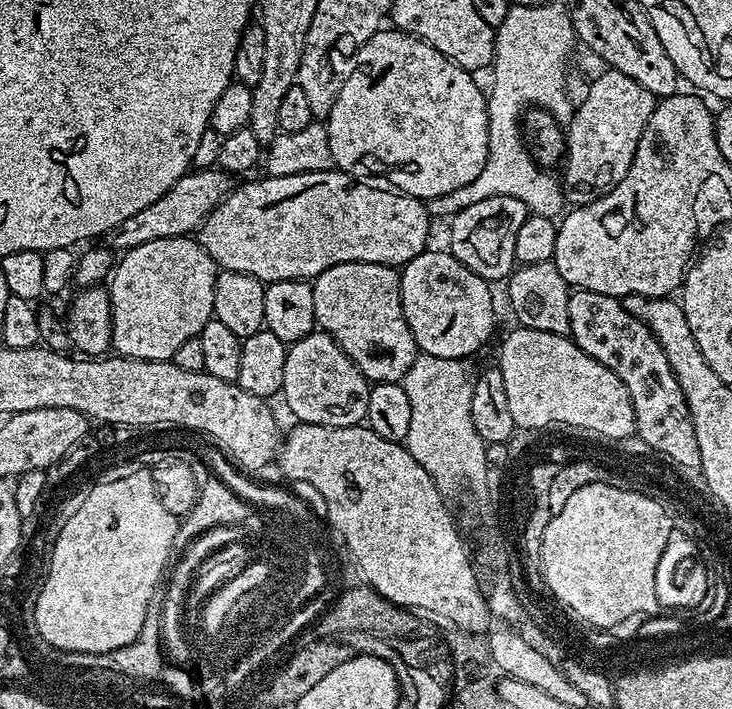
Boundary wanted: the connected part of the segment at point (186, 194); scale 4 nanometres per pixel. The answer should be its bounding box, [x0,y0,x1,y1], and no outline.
[105,167,233,254]

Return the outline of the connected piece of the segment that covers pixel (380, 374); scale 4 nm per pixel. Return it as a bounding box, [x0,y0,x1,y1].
[311,262,418,384]

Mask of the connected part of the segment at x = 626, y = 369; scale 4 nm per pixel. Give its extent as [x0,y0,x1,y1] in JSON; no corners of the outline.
[568,290,666,386]

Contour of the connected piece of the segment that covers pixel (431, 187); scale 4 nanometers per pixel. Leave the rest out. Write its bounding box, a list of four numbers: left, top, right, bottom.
[326,30,488,201]

